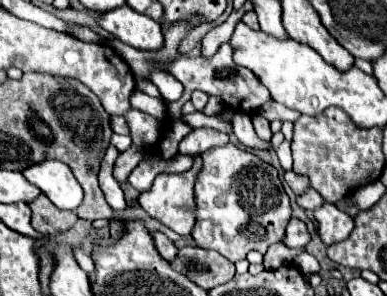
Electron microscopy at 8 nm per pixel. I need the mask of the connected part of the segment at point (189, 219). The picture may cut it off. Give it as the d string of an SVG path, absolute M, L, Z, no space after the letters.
M195 156L195 164L191 170L183 172L183 174L159 174L151 186L151 190L143 192L139 196L139 204L143 206L143 210L153 216L155 220L163 222L167 228L175 230L177 234L185 236L185 234L191 234L193 226L195 226L195 194L193 194L193 180L197 178L197 174L201 172L201 166L203 166L202 159L199 156Z

